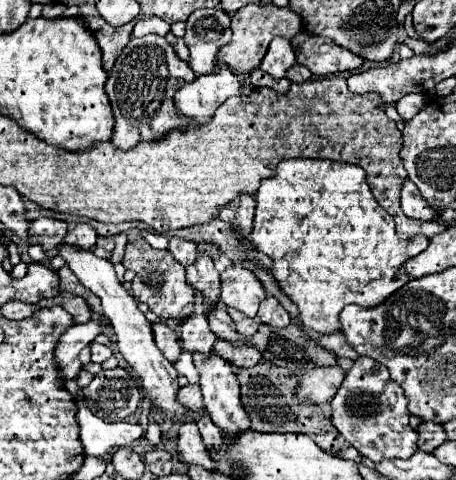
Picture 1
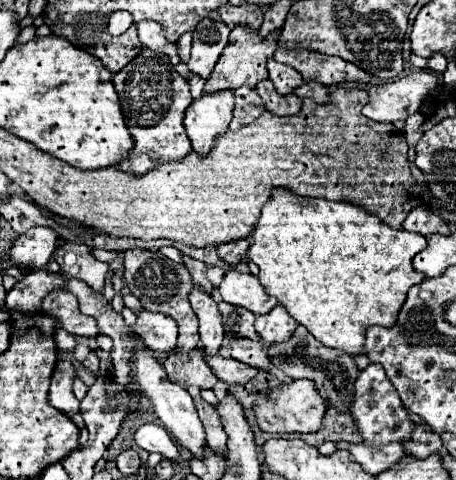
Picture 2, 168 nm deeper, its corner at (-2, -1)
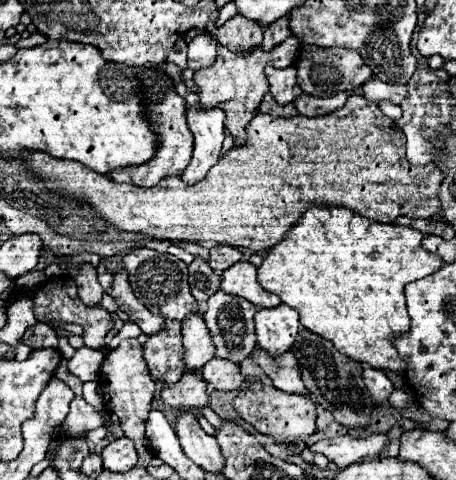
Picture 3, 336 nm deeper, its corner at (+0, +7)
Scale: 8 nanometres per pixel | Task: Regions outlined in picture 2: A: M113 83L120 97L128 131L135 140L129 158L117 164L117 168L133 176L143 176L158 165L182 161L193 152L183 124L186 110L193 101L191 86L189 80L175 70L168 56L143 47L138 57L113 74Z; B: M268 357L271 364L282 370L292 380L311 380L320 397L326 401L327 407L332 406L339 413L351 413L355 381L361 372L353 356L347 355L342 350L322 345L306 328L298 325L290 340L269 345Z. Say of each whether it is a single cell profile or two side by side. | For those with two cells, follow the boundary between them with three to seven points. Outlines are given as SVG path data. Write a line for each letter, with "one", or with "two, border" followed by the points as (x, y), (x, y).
A: one
B: one

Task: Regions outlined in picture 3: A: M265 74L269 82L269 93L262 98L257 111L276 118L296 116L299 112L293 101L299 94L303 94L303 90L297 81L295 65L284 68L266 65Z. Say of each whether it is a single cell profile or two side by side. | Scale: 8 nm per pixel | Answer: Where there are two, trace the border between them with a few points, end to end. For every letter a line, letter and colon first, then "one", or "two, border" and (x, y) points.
A: two, border (269, 93), (281, 105), (288, 102), (292, 103)

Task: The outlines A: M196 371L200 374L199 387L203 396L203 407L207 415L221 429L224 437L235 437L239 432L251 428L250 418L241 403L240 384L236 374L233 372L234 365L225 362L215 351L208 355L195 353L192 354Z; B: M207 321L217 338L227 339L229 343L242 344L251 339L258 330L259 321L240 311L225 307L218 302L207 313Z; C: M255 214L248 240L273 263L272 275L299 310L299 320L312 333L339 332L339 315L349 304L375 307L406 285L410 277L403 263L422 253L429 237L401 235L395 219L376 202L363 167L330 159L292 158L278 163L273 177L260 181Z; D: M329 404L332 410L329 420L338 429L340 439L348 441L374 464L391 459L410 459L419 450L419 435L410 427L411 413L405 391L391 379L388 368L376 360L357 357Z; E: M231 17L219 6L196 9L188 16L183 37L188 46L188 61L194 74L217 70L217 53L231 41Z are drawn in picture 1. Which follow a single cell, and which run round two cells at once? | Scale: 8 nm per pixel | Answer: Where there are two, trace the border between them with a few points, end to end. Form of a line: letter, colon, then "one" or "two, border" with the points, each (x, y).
A: one
B: two, border (225, 307), (225, 311), (234, 323), (235, 329), (246, 340)
C: one
D: one
E: one

